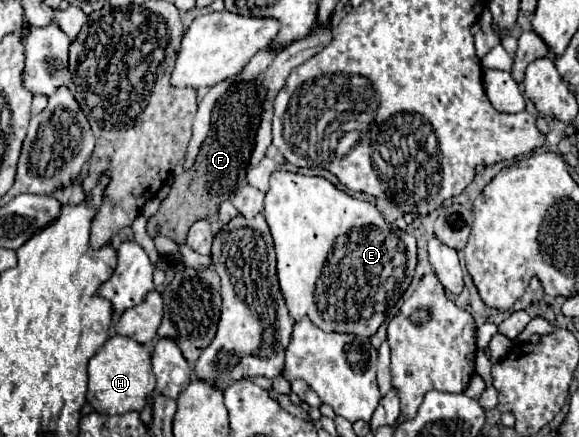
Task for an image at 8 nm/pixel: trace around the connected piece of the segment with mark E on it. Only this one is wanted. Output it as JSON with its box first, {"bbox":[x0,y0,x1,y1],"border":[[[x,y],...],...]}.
{"bbox":[264,173,416,337],"border":[[[272,173],[264,217],[276,247],[280,291],[294,321],[308,317],[324,331],[372,337],[414,277],[416,239],[392,229],[372,203],[346,195],[324,177]]]}

